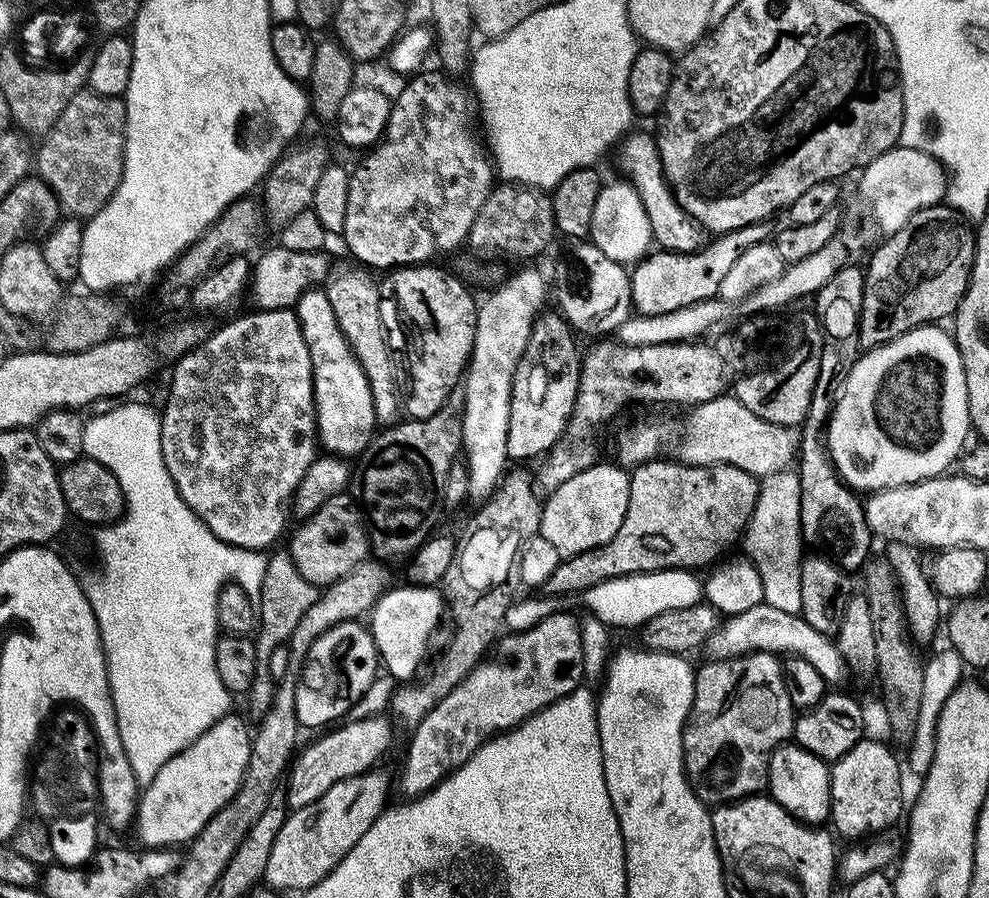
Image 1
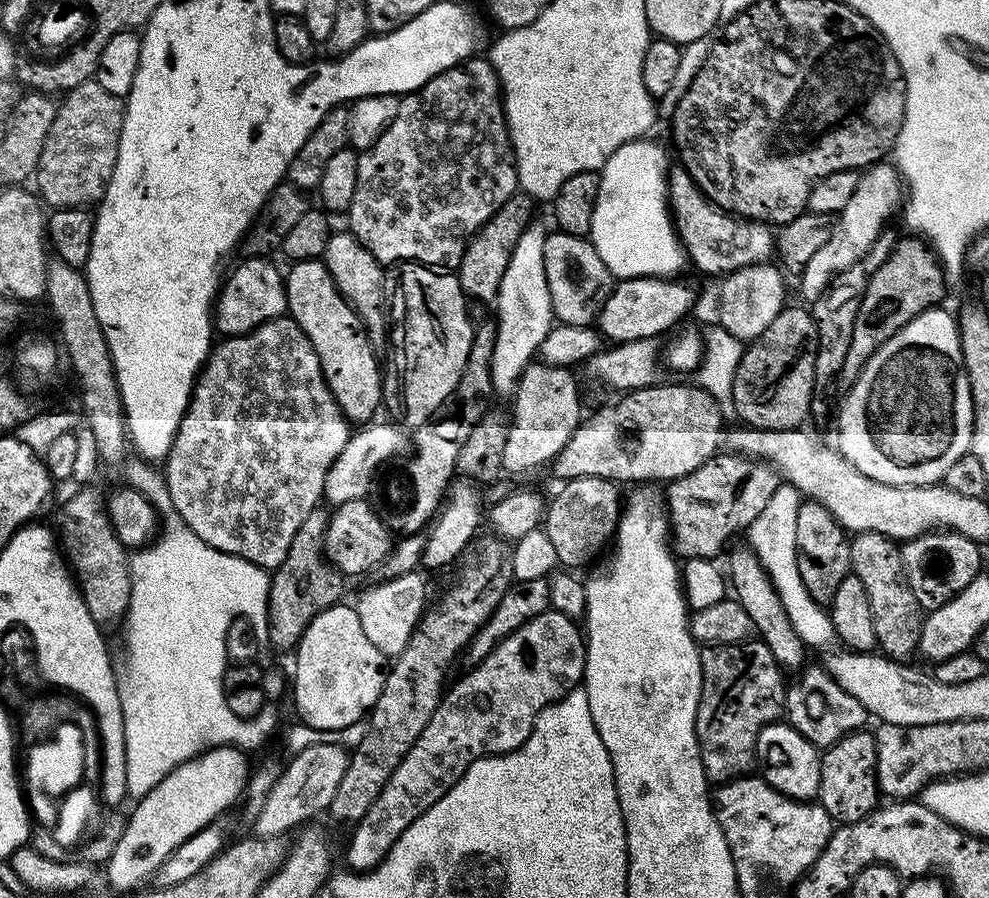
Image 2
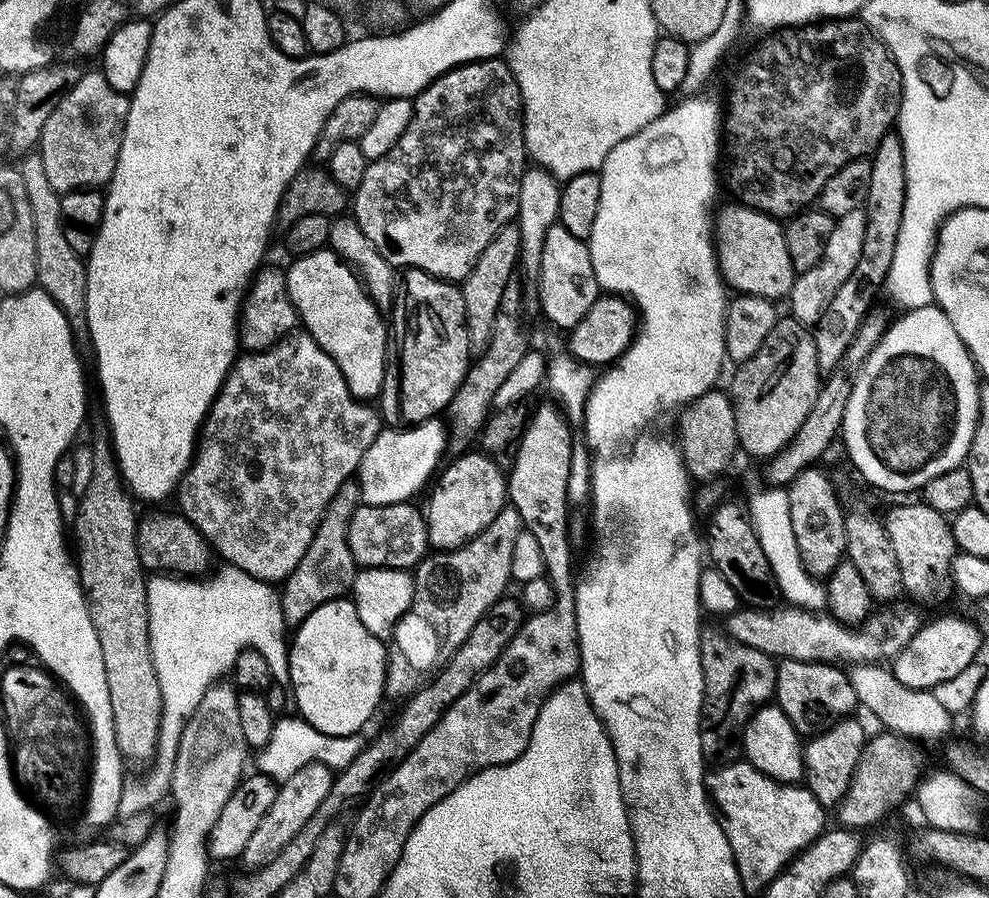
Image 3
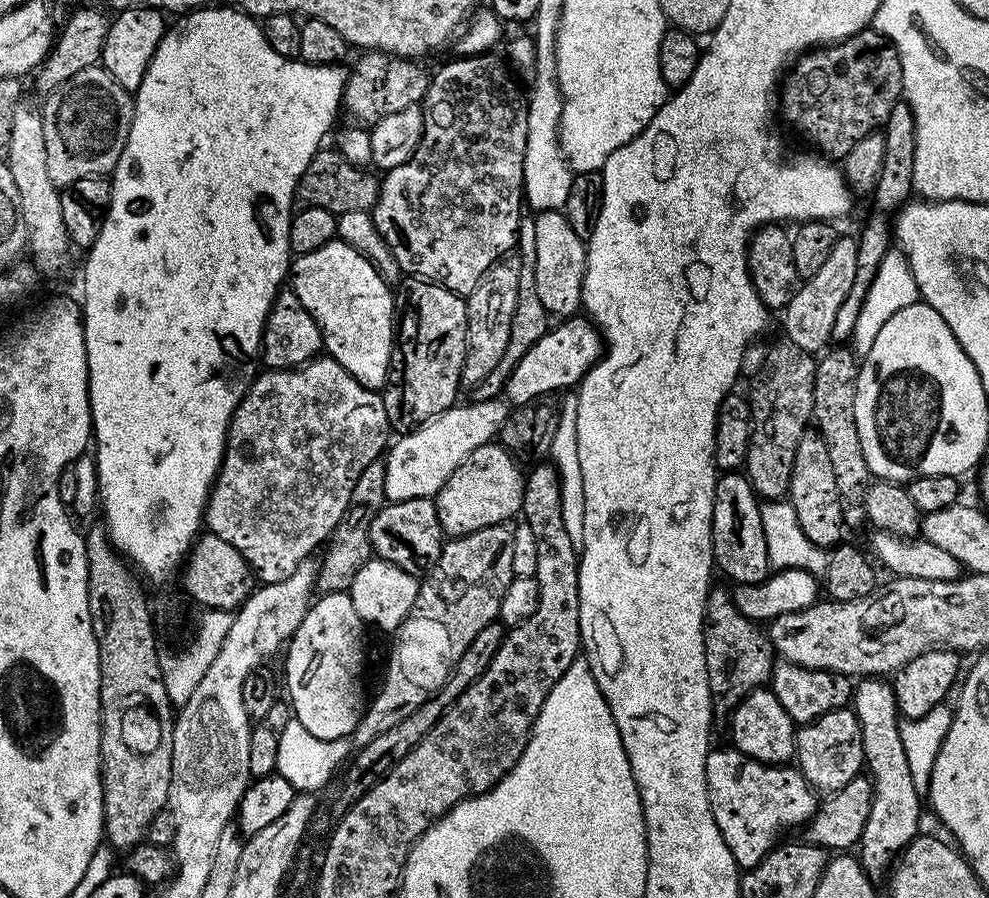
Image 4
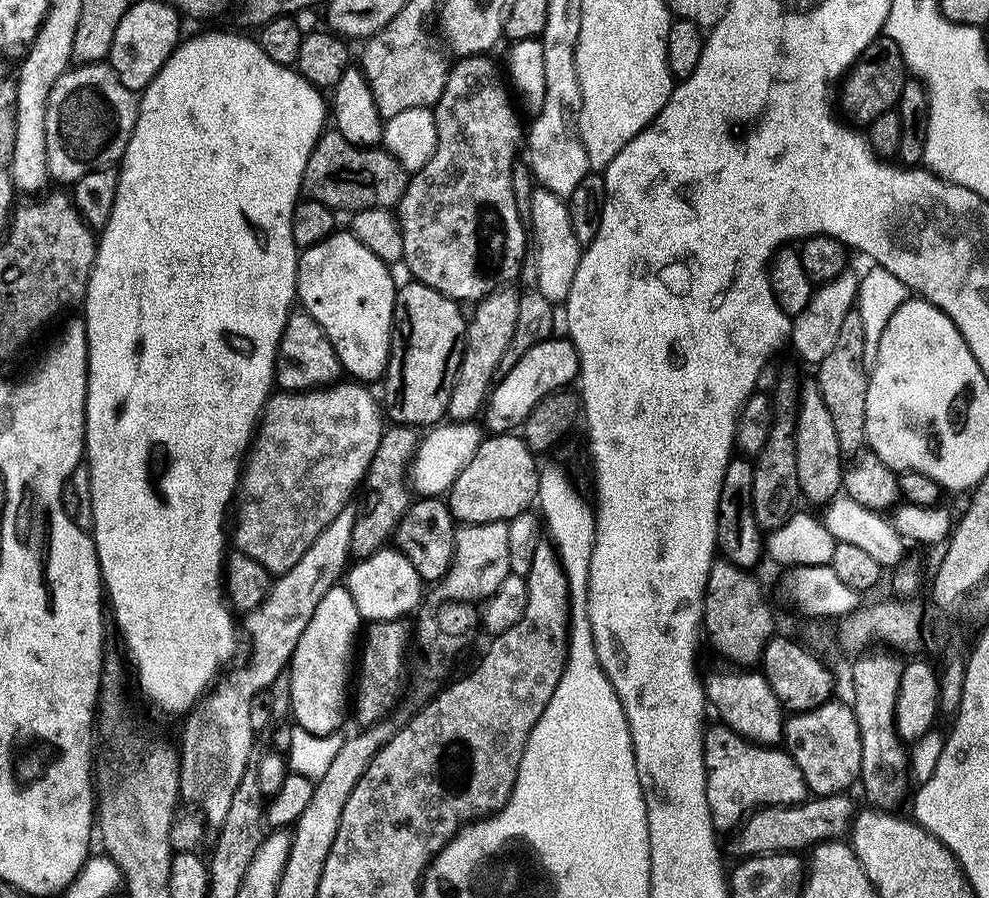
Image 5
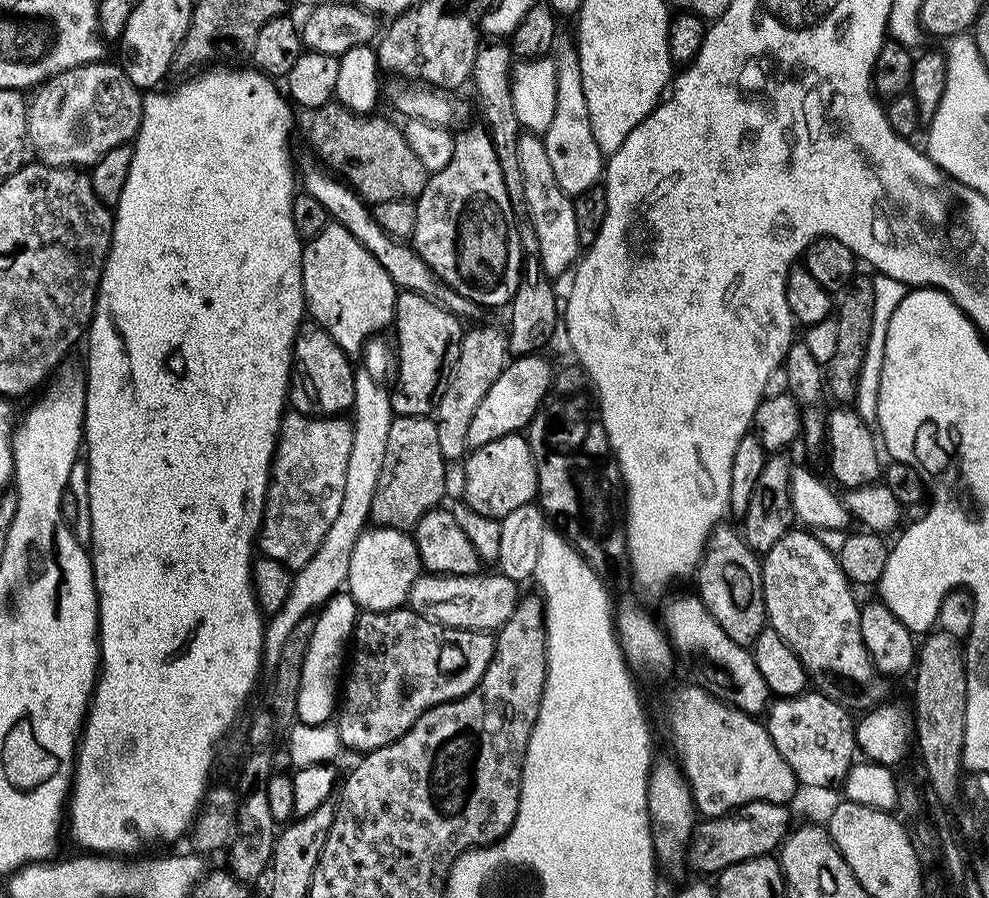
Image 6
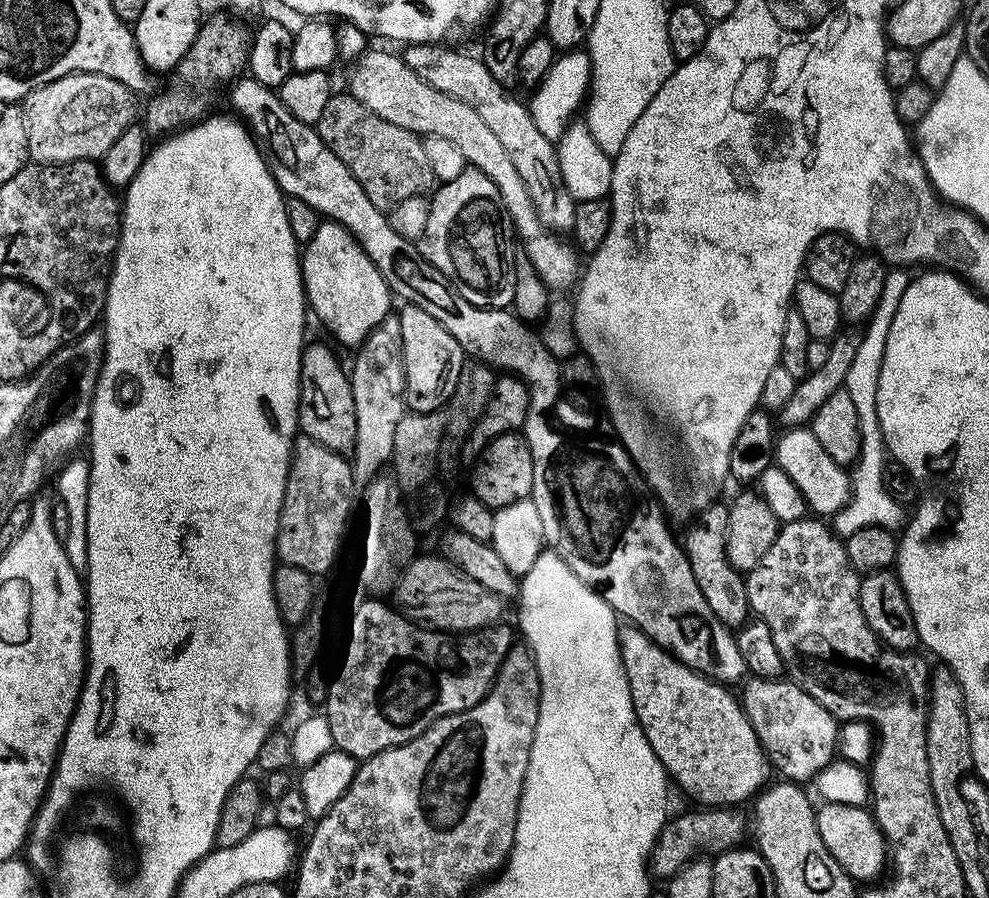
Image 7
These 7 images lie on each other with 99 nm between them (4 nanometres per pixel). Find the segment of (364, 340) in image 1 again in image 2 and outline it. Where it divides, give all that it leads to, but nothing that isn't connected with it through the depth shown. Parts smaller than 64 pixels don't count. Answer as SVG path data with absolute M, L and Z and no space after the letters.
M350 230L343 231L333 231L330 242L326 242L326 250L322 259L326 270L330 270L330 278L334 278L334 286L338 286L342 298L346 298L346 302L358 314L358 318L368 335L369 342L371 342L373 348L380 350L383 349L383 344L387 345L390 340L390 292L384 289L386 268L385 265L378 262L378 258L374 258L374 254L370 254L370 250L366 250L366 246L362 246L362 242L358 242L358 238L353 232Z

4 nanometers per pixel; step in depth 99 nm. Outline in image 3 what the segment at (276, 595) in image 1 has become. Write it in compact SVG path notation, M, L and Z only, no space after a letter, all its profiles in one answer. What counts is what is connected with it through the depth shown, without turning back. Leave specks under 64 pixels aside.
M355 479L346 481L338 486L338 494L330 498L330 506L320 520L318 530L306 546L306 554L302 554L302 562L294 566L294 570L282 581L278 592L278 615L282 617L285 625L299 626L303 620L310 618L318 606L326 606L331 600L343 600L351 593L358 565L354 554L350 554L348 545L348 531L350 518L354 518L354 510L360 507L360 488Z

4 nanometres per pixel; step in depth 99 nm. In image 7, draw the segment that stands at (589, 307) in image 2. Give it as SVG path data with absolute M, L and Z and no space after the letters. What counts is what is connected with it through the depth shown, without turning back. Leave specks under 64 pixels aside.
M440 42L430 44L410 44L403 49L402 55L406 66L422 78L422 82L430 82L436 90L442 90L478 110L478 118L494 130L498 142L502 142L506 154L510 154L510 162L514 162L522 182L526 182L526 190L530 190L530 198L538 210L540 220L545 228L557 233L571 233L574 226L574 210L578 201L570 194L562 178L559 166L557 145L538 126L534 126L529 105L511 96L507 87L499 84L490 74L481 57L468 52L447 52L445 45Z

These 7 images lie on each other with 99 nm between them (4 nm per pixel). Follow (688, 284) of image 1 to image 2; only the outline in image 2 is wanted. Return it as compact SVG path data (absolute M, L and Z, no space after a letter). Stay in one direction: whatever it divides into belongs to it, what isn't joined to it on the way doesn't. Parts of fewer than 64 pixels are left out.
M639 276L629 280L617 279L612 293L606 298L598 317L598 328L610 341L629 344L632 340L652 340L668 332L688 311L696 300L696 292L680 278Z

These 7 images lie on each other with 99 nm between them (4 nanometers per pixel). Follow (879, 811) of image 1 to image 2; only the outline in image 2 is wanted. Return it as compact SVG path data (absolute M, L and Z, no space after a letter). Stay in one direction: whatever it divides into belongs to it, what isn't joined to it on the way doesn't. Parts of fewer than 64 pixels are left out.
M871 731L852 732L836 744L823 749L818 802L829 812L833 821L853 824L866 818L878 807L876 796L876 738Z

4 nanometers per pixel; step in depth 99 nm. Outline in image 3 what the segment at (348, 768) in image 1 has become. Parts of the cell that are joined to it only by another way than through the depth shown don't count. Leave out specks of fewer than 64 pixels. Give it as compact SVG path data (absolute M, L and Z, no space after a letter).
M311 763L298 770L297 774L277 787L274 803L266 813L266 818L262 818L262 823L259 824L258 830L254 830L250 842L246 842L242 860L243 863L249 864L247 866L249 869L261 868L266 862L273 860L282 850L282 846L286 846L286 842L290 842L290 838L294 838L294 834L298 834L298 830L302 830L302 826L306 826L310 814L314 814L314 810L318 810L318 806L322 806L322 798L326 798L326 794L330 794L333 775L333 769L326 765Z

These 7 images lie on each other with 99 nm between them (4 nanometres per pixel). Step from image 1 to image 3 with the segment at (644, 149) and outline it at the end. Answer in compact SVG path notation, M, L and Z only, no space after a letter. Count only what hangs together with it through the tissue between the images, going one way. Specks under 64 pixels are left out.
M743 202L728 204L724 213L719 213L714 224L716 261L729 289L745 296L761 296L773 302L780 302L789 295L797 277L786 251L784 224L777 217L768 216Z

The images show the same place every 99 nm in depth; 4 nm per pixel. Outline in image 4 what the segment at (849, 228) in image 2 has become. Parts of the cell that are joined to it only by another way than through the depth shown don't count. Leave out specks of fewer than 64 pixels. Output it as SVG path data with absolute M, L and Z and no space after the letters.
M853 235L837 237L825 264L816 275L807 277L796 290L794 298L782 310L785 337L796 346L813 354L823 351L831 341L835 315L854 282L857 265L857 244Z

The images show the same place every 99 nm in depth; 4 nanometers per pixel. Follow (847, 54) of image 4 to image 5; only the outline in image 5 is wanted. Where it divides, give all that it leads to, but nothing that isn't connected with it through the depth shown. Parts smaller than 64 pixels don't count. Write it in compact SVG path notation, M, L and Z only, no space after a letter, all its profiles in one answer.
M881 34L874 42L870 42L870 46L866 46L864 53L856 59L855 64L843 77L842 83L839 85L840 92L838 88L839 107L842 112L842 107L844 107L845 114L843 112L843 115L845 117L853 116L853 118L848 118L855 121L857 125L866 126L871 120L878 118L878 114L886 114L895 109L902 94L905 79L906 69L902 50L898 50L898 42Z

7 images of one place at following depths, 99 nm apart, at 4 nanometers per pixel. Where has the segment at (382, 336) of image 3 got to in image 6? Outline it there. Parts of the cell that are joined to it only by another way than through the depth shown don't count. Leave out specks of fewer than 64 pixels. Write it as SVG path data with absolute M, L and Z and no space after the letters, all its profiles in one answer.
M329 222L326 230L303 245L302 282L306 312L338 342L343 352L359 354L373 336L383 333L396 315L396 283L382 270L366 246L341 224Z

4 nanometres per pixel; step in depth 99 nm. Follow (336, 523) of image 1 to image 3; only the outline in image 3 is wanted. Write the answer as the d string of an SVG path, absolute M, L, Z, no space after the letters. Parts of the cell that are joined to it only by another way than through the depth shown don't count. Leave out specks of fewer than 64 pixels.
M405 502L392 505L370 506L361 503L354 510L354 518L350 518L350 530L348 531L348 545L350 554L354 554L357 565L361 569L366 568L403 568L415 569L416 565L429 555L428 523L424 521L424 512L416 509L415 503Z

